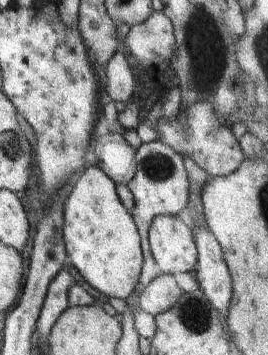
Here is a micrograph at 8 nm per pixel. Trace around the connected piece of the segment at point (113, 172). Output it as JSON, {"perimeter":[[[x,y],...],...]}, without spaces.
{"perimeter":[[[102,130],[91,143],[85,168],[100,166],[114,184],[128,186],[137,171],[136,161],[134,149],[122,135]]]}

